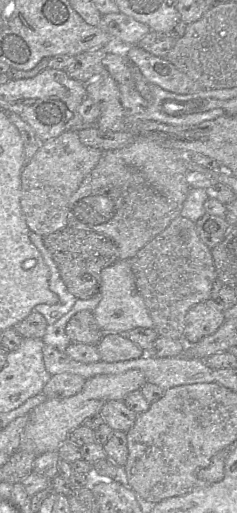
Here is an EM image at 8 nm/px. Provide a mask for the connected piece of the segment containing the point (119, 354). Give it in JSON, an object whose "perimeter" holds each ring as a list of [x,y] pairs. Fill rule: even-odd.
{"perimeter":[[[105,332],[97,348],[101,360],[105,362],[127,361],[146,355],[145,350],[133,343],[123,333]]]}

